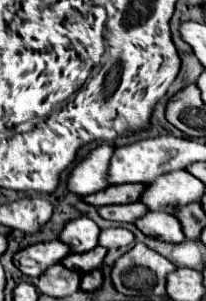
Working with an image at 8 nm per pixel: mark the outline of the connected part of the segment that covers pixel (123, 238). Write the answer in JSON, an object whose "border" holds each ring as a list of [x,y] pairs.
{"border":[[[124,227],[100,231],[100,237],[98,237],[98,245],[106,247],[106,249],[126,247],[126,245],[132,245],[132,243],[134,243],[134,235],[128,229],[124,229]]]}

